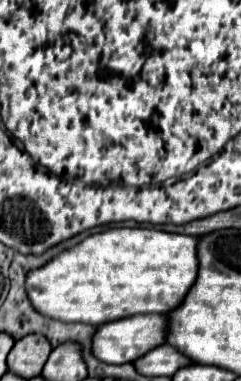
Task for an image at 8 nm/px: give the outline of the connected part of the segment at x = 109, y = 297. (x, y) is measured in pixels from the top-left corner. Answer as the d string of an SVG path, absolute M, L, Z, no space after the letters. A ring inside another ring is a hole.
M108 228L104 232L90 234L72 248L62 250L56 258L46 262L46 266L30 270L26 274L26 294L30 296L30 304L34 304L36 312L62 322L82 322L98 326L134 314L166 314L182 302L196 280L196 244L196 236L150 228Z

